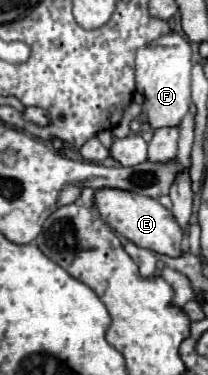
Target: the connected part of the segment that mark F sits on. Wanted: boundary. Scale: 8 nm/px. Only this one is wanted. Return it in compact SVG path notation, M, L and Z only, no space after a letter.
M168 32L136 54L136 90L144 94L144 112L152 128L160 126L178 126L184 114L192 106L190 98L190 80L192 80L192 48L190 42L178 32Z

